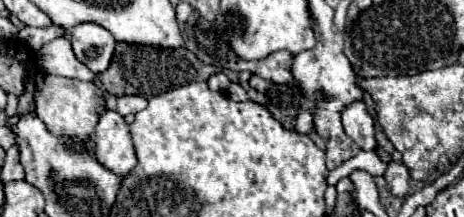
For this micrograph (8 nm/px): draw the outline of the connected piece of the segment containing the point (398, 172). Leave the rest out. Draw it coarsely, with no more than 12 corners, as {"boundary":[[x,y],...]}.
{"boundary":[[390,163],[384,177],[392,195],[408,193],[408,169]]}

